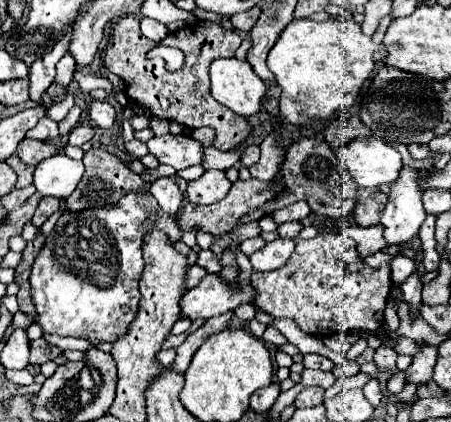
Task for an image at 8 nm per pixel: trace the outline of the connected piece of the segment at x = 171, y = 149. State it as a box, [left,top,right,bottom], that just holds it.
[147,133,205,171]

